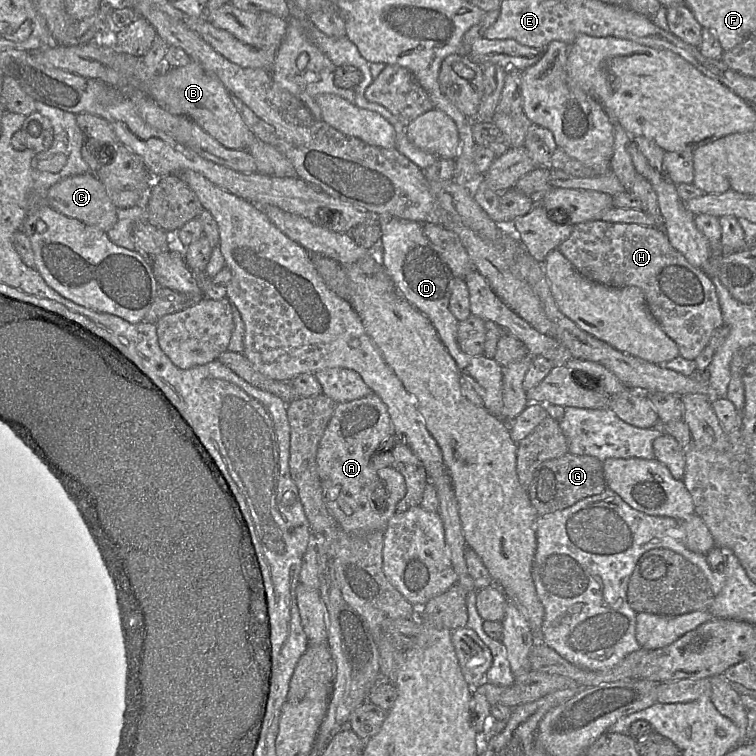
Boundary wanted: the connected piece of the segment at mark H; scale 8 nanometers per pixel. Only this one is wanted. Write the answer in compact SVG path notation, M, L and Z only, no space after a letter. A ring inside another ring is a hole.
M601 220L582 222L574 225L574 229L570 237L562 242L557 249L570 261L580 274L594 282L618 288L627 286L636 286L640 288L644 293L651 315L658 322L663 331L677 344L680 356L686 360L695 360L695 358L708 344L713 332L723 325L722 312L716 294L716 289L711 279L702 269L692 266L680 252L673 248L665 231L663 230L634 223L605 222Z

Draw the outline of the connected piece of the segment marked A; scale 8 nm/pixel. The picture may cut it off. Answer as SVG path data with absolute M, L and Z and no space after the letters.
M374 393L345 403L338 403L334 414L319 442L317 451L317 471L321 483L323 499L328 511L341 528L353 534L367 534L385 531L388 521L396 513L397 503L406 494L404 477L392 467L375 470L378 447L393 434L393 427L382 400Z

